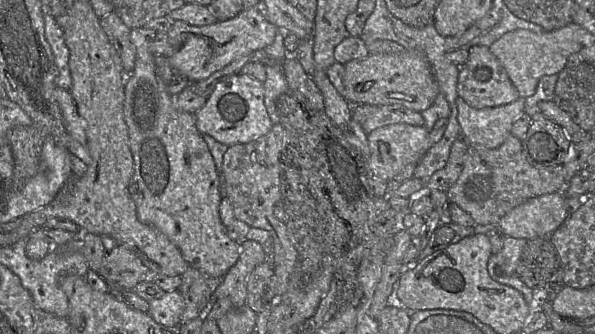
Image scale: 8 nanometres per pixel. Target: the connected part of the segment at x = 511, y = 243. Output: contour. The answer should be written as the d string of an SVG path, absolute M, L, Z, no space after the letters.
M505 236L502 250L491 255L487 269L493 280L518 290L533 310L533 291L523 281L520 281L520 278L513 275L527 241L524 238Z

